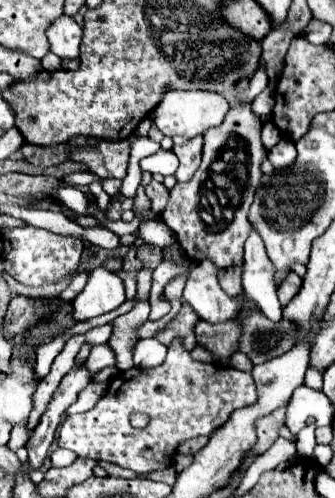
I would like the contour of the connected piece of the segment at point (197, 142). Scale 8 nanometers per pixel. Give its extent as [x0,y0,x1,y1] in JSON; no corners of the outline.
[174,136,204,182]

